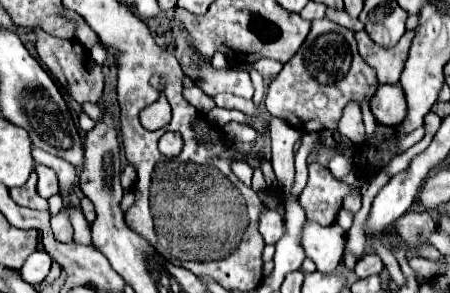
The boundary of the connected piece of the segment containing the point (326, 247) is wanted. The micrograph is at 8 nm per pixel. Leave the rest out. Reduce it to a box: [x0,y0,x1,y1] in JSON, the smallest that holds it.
[301,220,345,272]

